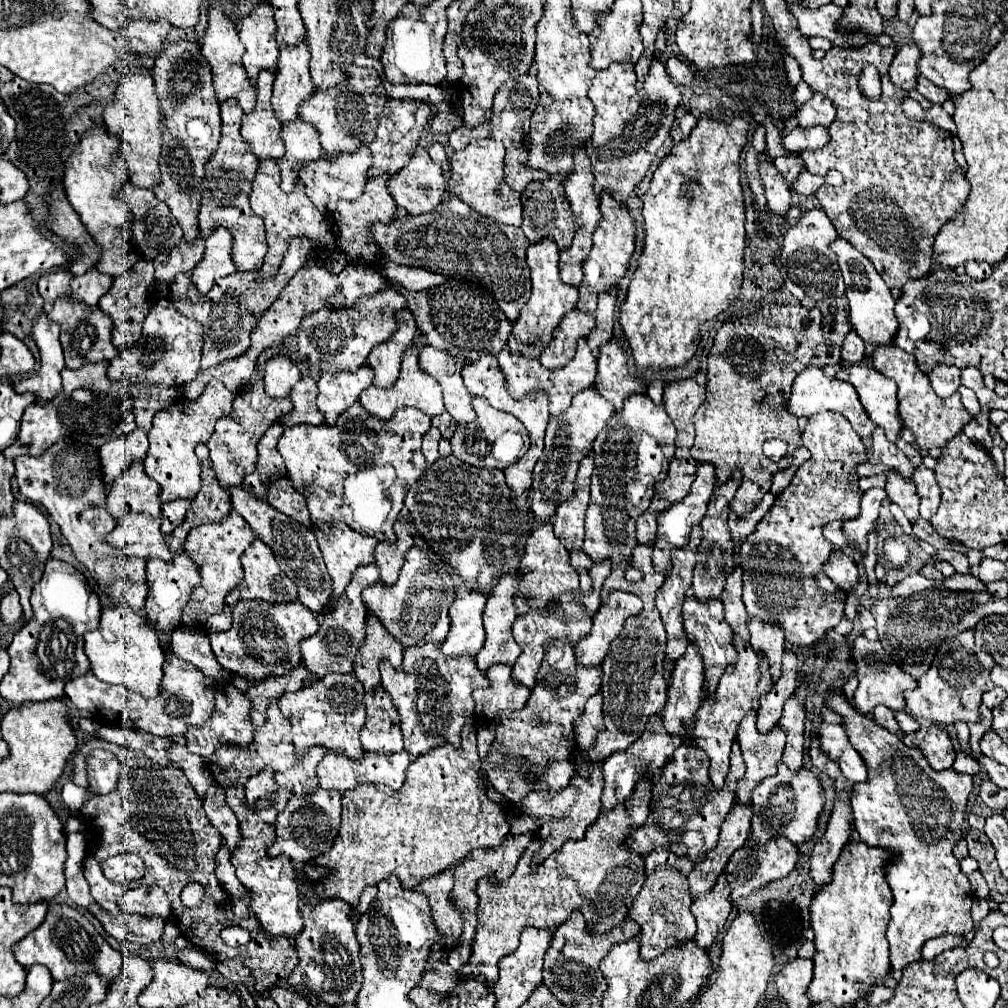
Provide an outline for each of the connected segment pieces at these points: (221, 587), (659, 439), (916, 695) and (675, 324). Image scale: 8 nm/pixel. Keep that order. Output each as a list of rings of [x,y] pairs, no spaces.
[[[232,510],[226,518],[222,518],[220,522],[212,522],[212,524],[202,524],[194,530],[190,530],[184,552],[188,556],[192,556],[198,564],[200,564],[200,574],[202,574],[202,582],[198,584],[198,588],[192,590],[192,598],[183,608],[182,620],[184,626],[202,626],[212,614],[222,612],[224,608],[224,598],[228,596],[228,592],[238,586],[238,582],[242,582],[242,564],[240,564],[240,556],[242,552],[252,544],[252,540],[256,538],[254,530],[250,530],[250,524],[236,512]]]
[[[632,394],[624,408],[616,412],[606,428],[594,440],[596,468],[592,474],[592,494],[586,510],[586,538],[584,552],[602,562],[612,558],[612,566],[626,564],[634,546],[622,542],[626,524],[634,524],[644,514],[654,496],[654,484],[664,478],[666,466],[674,456],[676,428],[670,422],[664,406],[656,406],[648,394]]]
[[[966,630],[962,634],[956,634],[954,638],[944,640],[938,646],[938,652],[928,668],[918,680],[918,688],[906,692],[906,712],[910,712],[916,718],[932,720],[936,724],[954,724],[958,720],[962,722],[976,722],[980,716],[980,704],[982,694],[986,690],[992,690],[994,684],[990,680],[990,670],[996,666],[996,662],[986,654],[986,650],[976,648],[972,630]]]
[[[700,118],[688,138],[680,140],[656,168],[650,188],[644,194],[646,244],[634,270],[624,304],[620,306],[620,324],[638,370],[684,366],[700,342],[700,324],[726,310],[740,294],[746,246],[746,210],[740,186],[740,152],[746,144],[748,120],[734,118],[730,124]]]

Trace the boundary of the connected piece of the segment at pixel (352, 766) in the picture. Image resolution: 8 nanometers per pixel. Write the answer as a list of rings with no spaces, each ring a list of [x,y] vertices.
[[[328,750],[326,756],[322,758],[322,762],[318,764],[320,788],[346,792],[346,790],[358,786],[360,782],[382,782],[382,784],[390,784],[390,786],[396,784],[394,788],[398,790],[406,778],[408,764],[410,764],[410,754],[406,754],[406,750],[402,750],[398,754],[366,754],[366,750],[364,750],[362,762],[354,762],[342,754],[334,754],[332,750]]]

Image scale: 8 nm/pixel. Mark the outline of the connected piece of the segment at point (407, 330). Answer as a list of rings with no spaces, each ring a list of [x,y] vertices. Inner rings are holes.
[[[398,310],[396,318],[396,332],[376,346],[368,356],[368,366],[374,370],[374,384],[376,386],[392,386],[400,374],[400,362],[406,346],[412,344],[416,336],[416,322],[410,310]]]

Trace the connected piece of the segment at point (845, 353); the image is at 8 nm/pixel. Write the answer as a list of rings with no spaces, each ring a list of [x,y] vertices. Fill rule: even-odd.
[[[854,330],[842,342],[840,352],[842,352],[842,362],[846,364],[856,364],[864,358],[864,342],[858,338],[858,334],[854,334]]]

